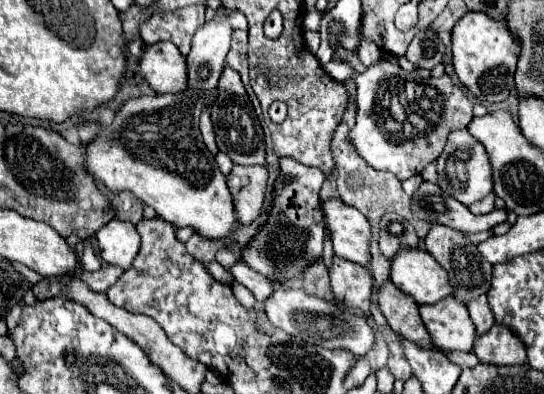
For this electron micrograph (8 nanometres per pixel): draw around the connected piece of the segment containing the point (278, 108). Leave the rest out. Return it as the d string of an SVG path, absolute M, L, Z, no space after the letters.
M274 101L272 105L270 105L270 119L274 121L274 123L282 123L284 119L286 119L286 103L282 103L282 101Z

